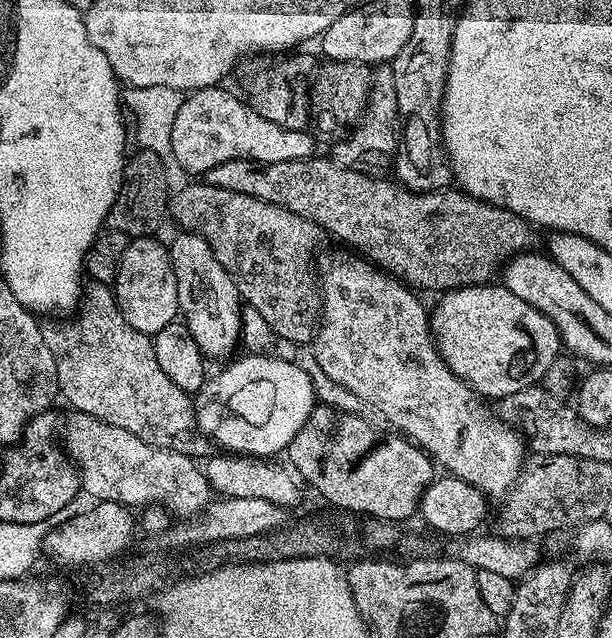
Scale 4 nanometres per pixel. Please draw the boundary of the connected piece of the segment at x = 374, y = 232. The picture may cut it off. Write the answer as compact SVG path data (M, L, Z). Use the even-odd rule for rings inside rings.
M318 157L265 164L249 162L246 158L224 160L224 164L208 168L204 180L209 186L228 188L228 192L244 192L268 204L288 208L288 212L296 216L304 216L304 220L314 223L325 233L327 230L328 233L335 234L342 241L339 243L345 244L351 251L373 262L379 270L389 274L391 278L398 279L418 292L423 292L422 290L449 292L458 290L461 286L487 285L493 279L490 277L493 274L495 277L514 255L535 249L536 230L529 222L504 208L481 202L461 189L439 188L425 192L407 190L397 181L385 182L387 179L382 176L352 172L348 168L340 168L329 157Z

